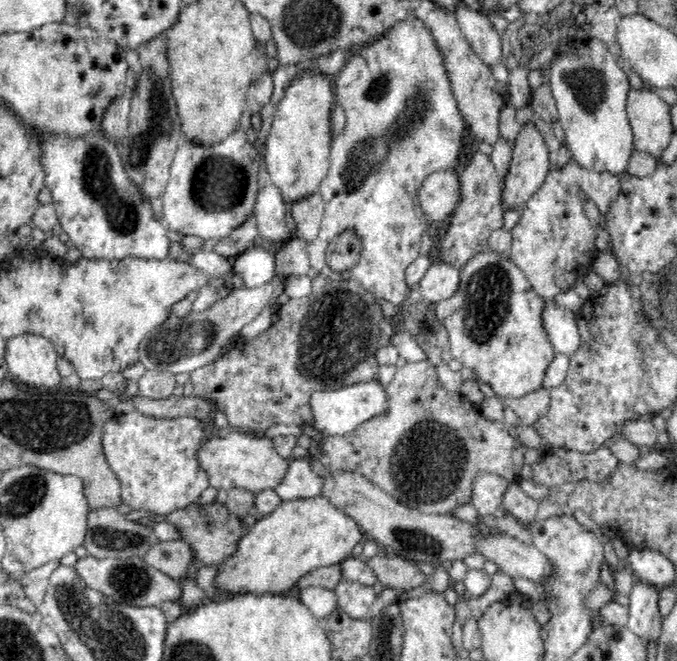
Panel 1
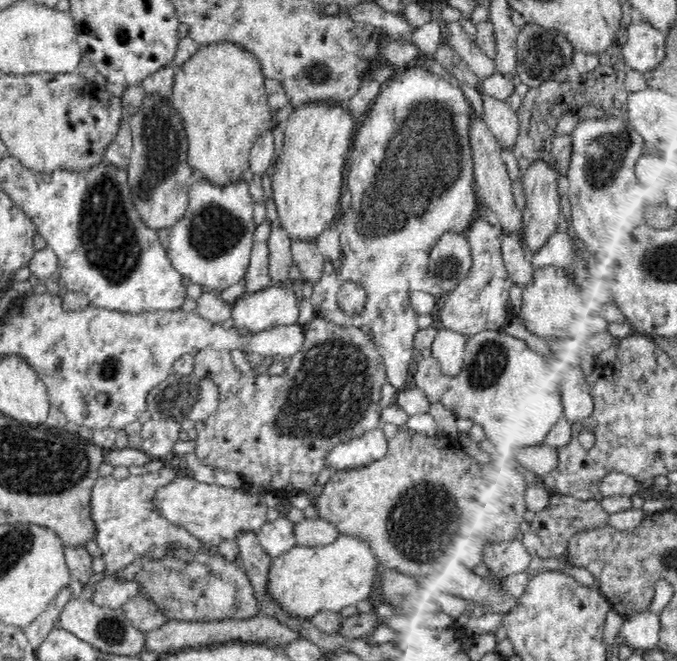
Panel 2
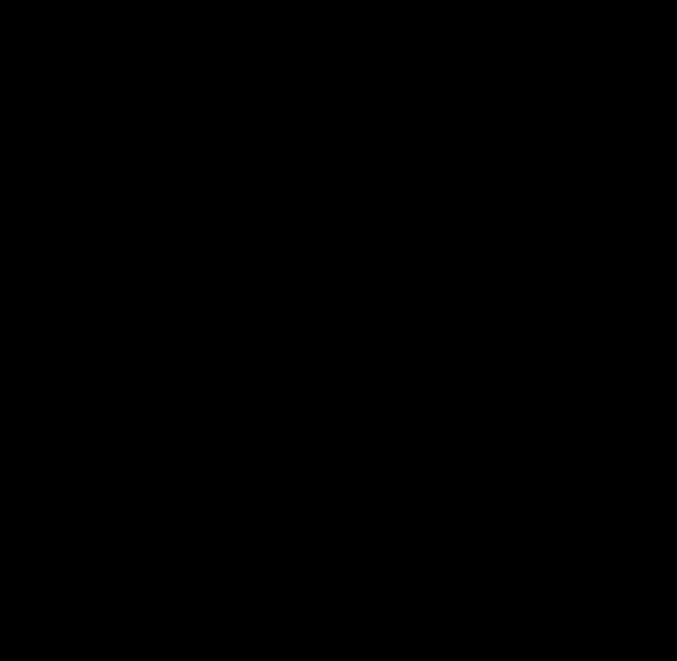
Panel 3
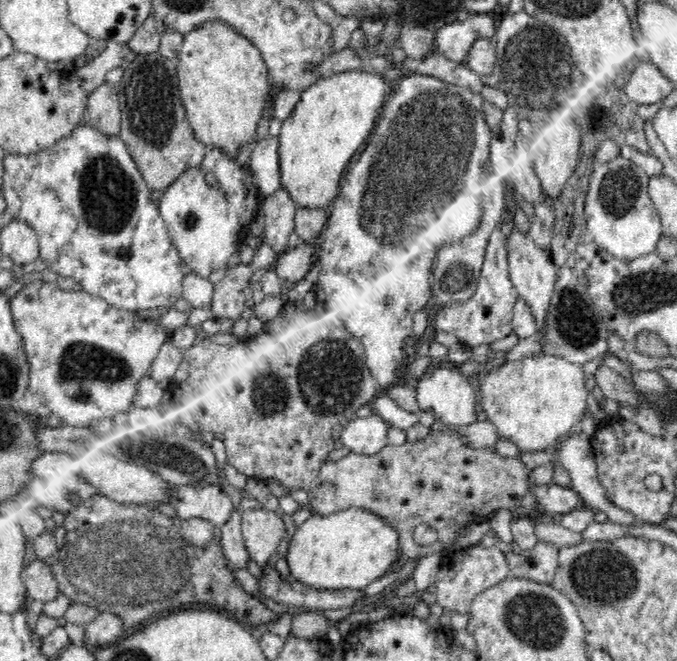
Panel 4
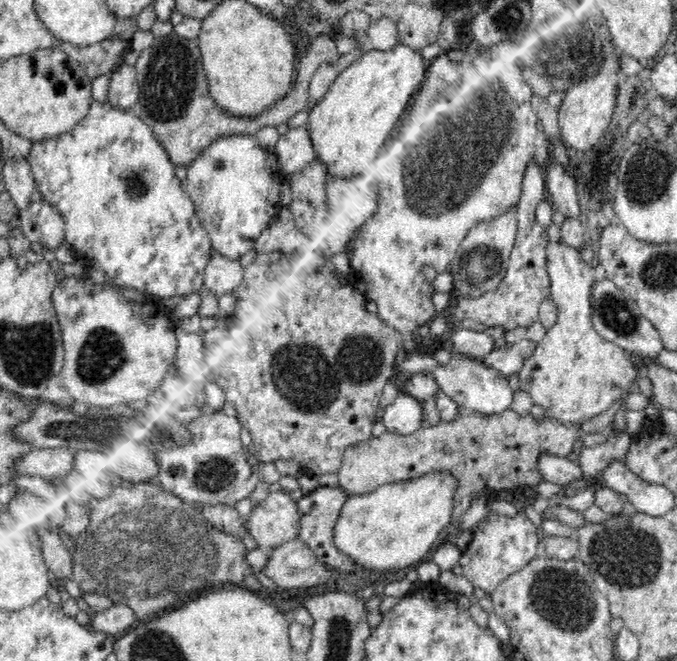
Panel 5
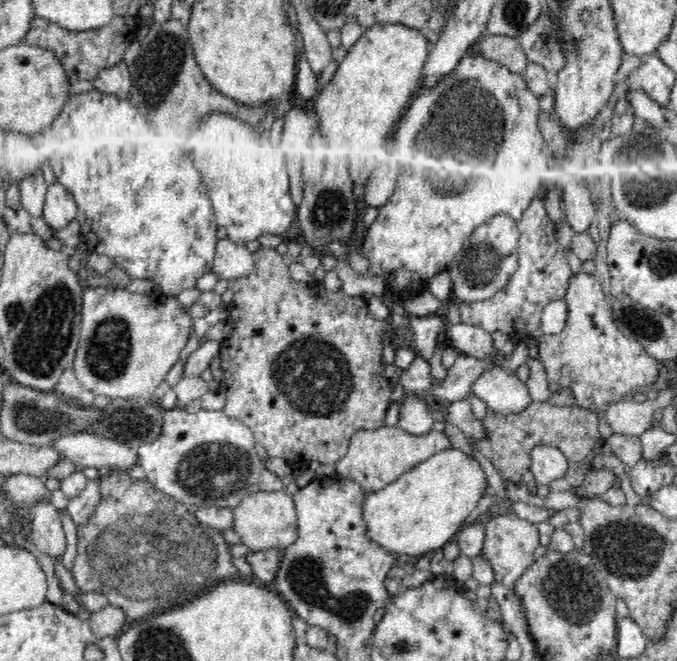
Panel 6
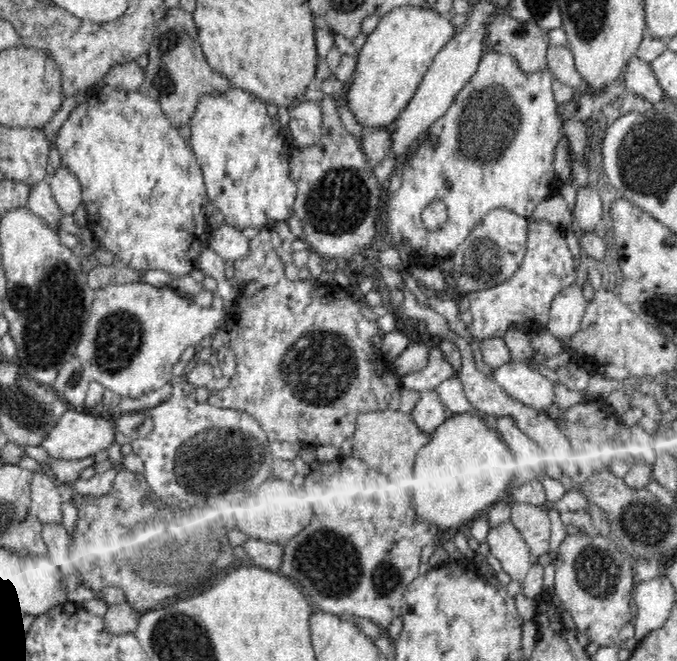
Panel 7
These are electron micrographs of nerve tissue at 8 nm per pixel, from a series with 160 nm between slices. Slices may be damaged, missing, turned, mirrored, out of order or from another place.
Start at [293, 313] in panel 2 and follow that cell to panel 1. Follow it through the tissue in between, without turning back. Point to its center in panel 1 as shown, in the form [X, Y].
[257, 267]

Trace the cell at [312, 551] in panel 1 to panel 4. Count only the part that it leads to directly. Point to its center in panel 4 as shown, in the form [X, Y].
[353, 549]

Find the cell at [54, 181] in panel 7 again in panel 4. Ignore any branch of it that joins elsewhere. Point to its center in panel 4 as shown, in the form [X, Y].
[19, 242]

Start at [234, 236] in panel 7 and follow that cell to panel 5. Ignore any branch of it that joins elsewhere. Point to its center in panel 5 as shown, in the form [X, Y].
[223, 276]

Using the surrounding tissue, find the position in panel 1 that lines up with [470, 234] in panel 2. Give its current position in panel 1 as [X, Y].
[471, 172]

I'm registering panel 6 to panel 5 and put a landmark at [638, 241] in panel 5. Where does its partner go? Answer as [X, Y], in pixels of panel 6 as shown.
[638, 235]

